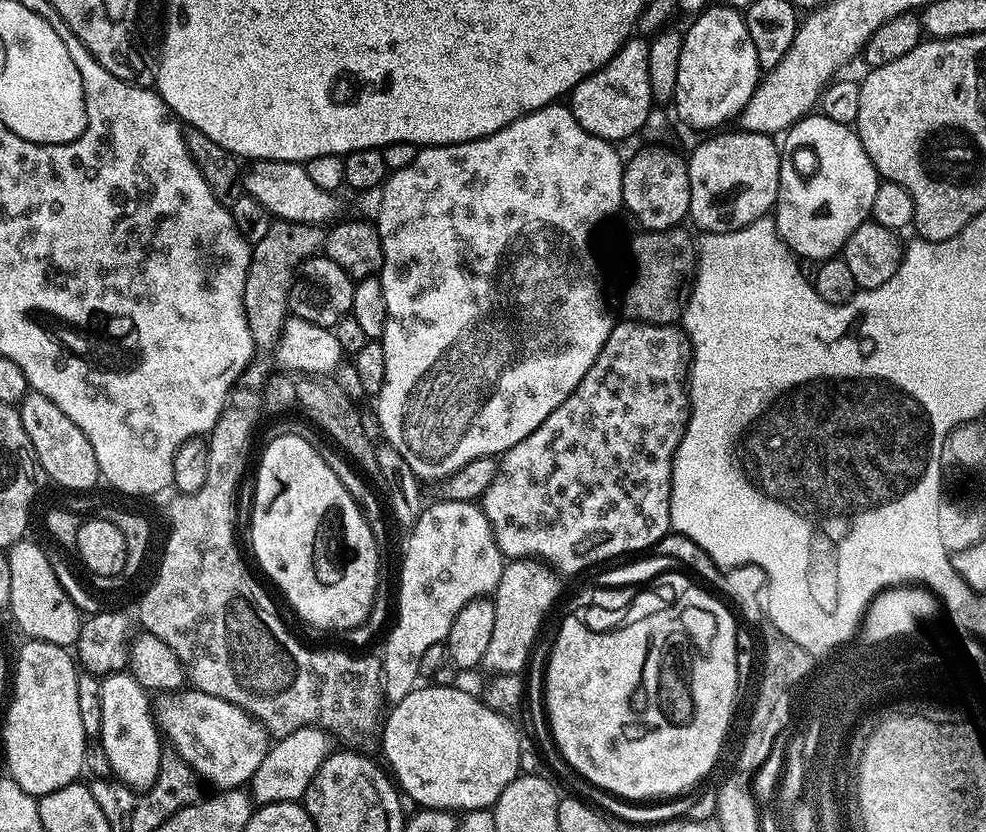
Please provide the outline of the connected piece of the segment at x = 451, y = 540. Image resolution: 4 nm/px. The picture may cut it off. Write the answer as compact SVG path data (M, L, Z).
M443 498L437 501L437 504L429 503L411 525L412 533L408 536L404 561L400 564L400 601L396 608L394 604L394 623L387 629L388 641L384 644L384 656L382 655L384 694L392 702L406 698L406 694L410 694L417 687L421 679L422 654L426 654L430 646L447 641L448 631L458 610L462 610L466 602L488 598L495 593L506 563L506 557L500 553L492 527L488 525L486 514L479 503Z

